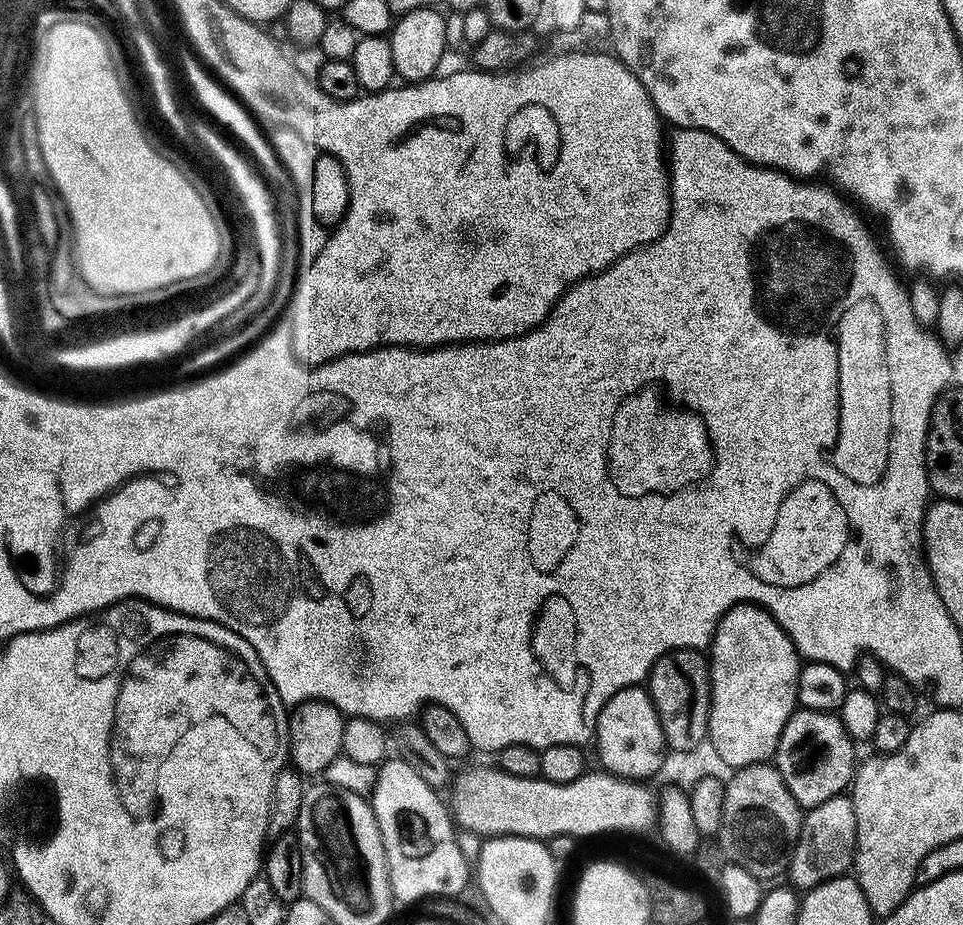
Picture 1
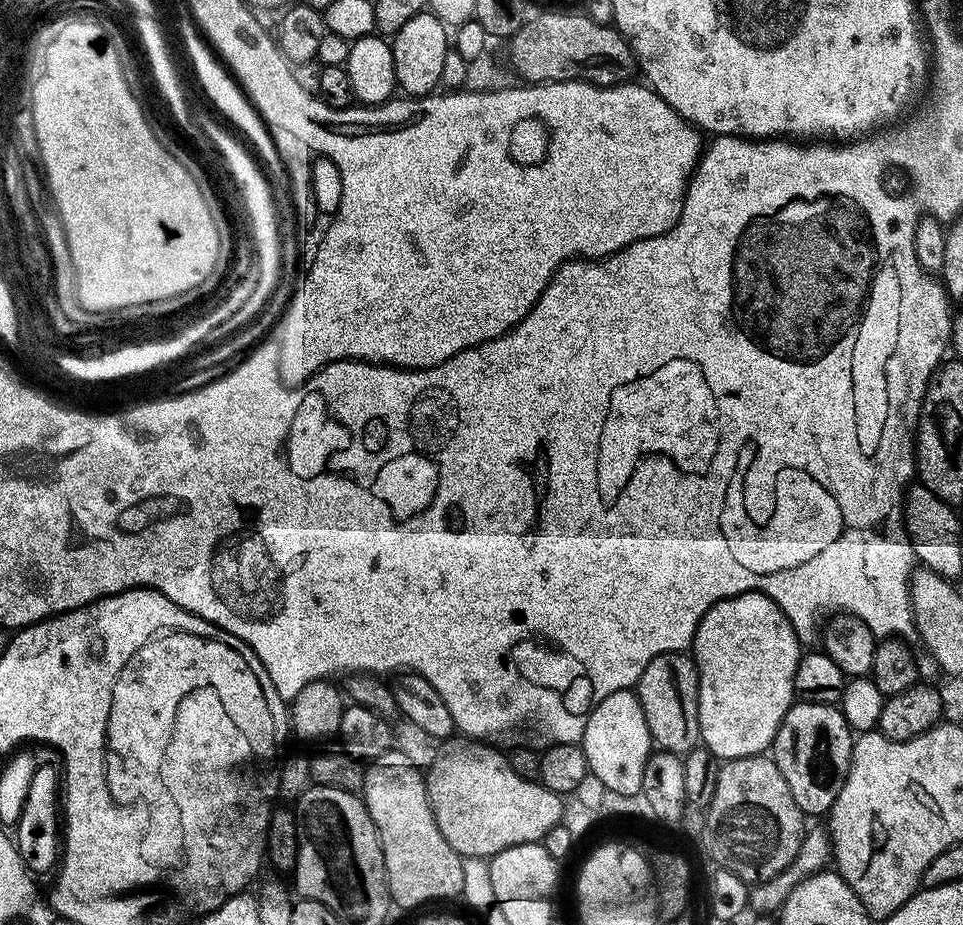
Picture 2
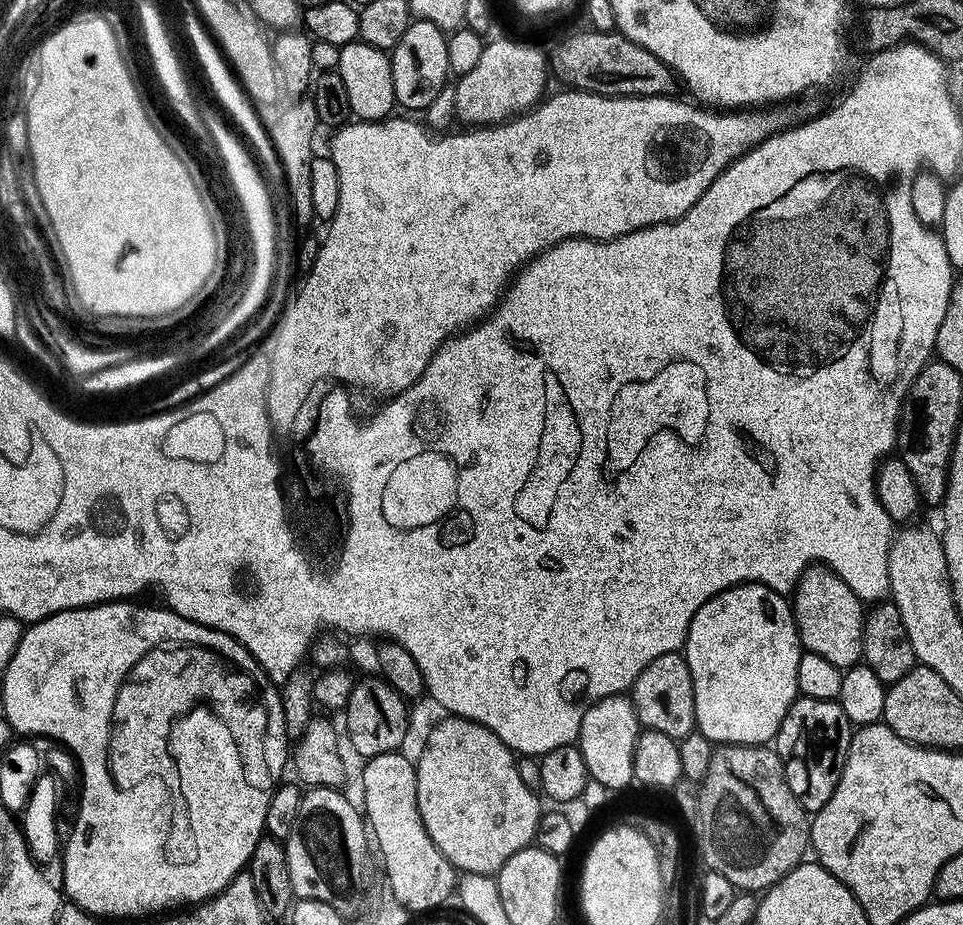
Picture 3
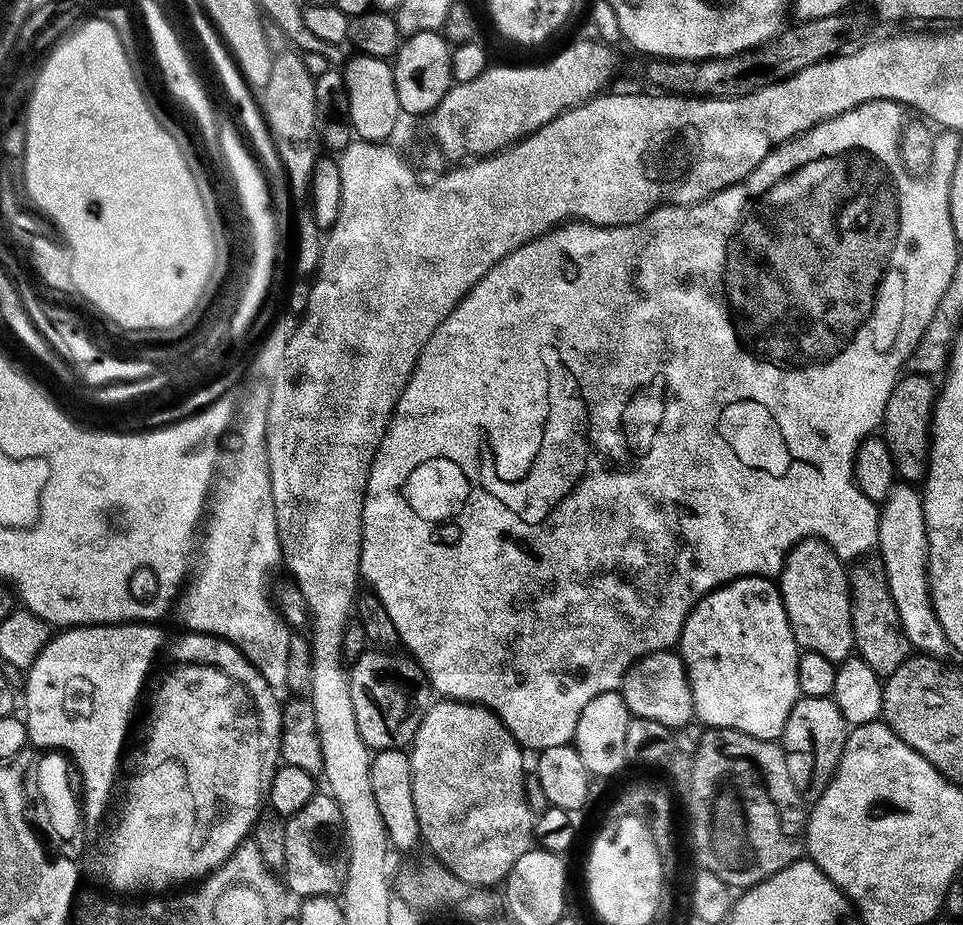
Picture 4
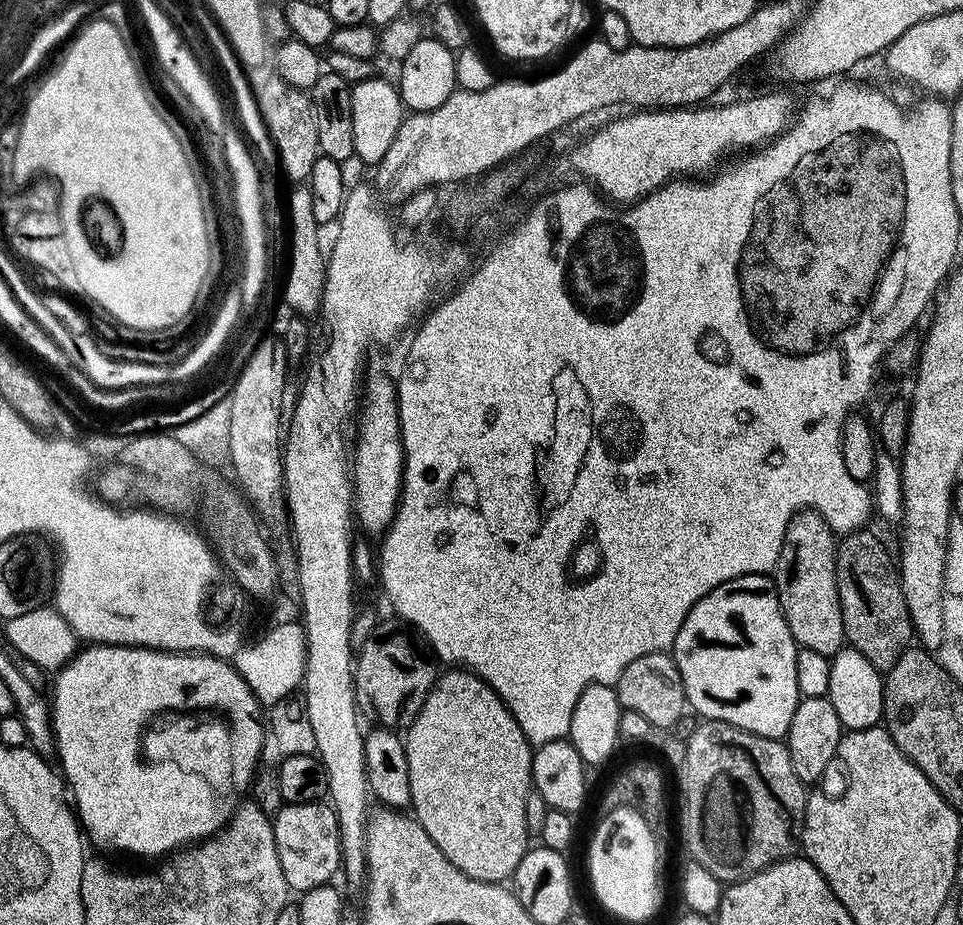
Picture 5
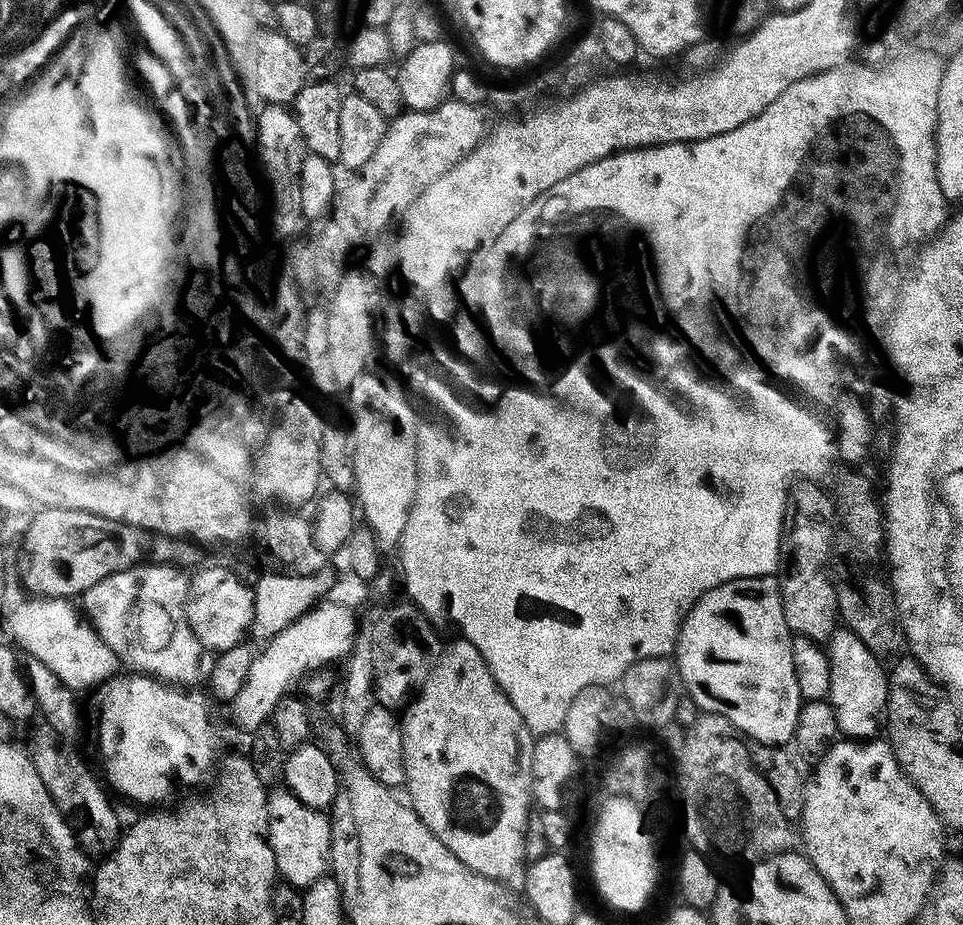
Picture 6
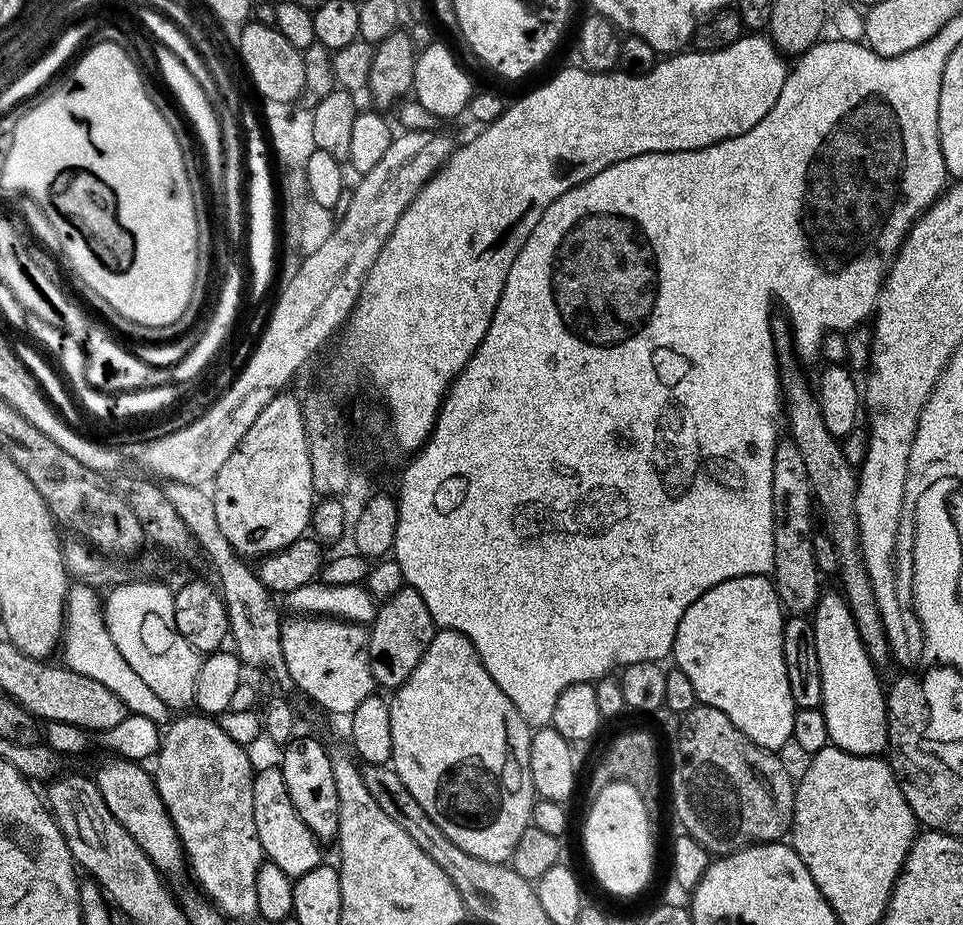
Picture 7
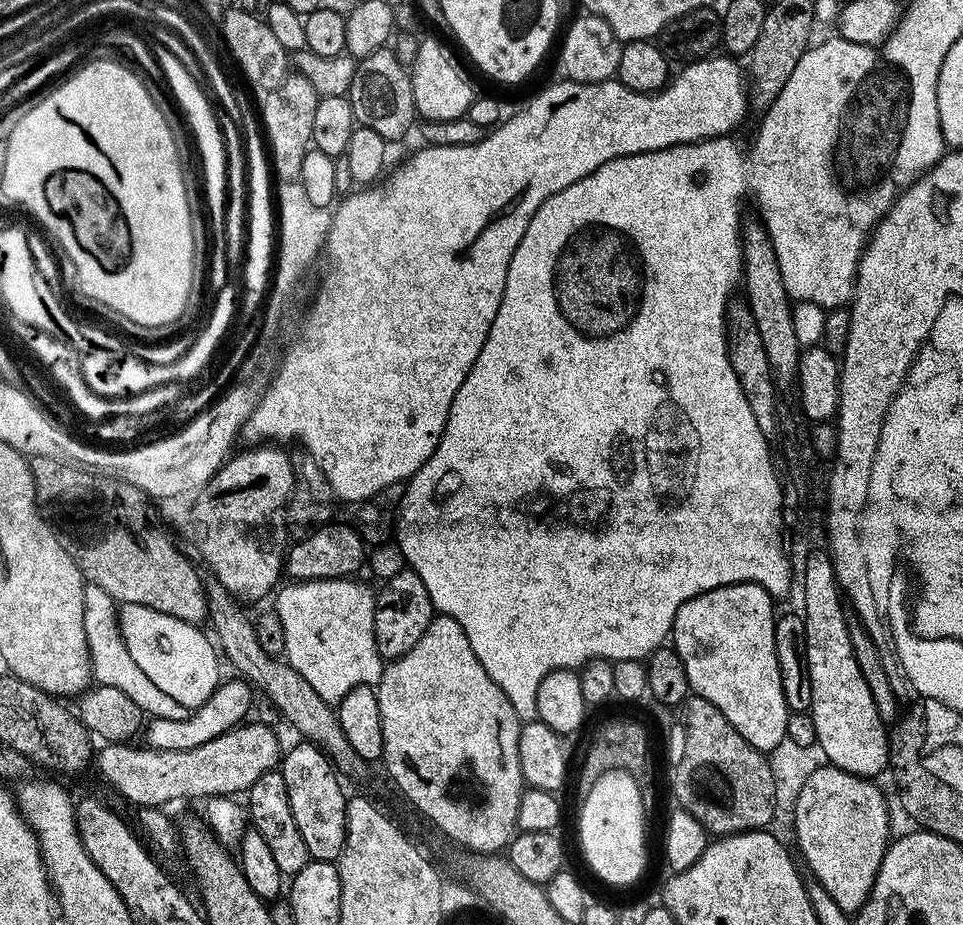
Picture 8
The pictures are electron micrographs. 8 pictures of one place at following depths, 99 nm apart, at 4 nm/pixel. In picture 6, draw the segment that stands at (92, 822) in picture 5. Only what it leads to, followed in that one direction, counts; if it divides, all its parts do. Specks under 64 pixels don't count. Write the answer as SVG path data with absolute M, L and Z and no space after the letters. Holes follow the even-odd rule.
M117 674L111 679L104 680L99 685L98 691L100 693L96 696L96 704L100 707L100 717L96 720L96 744L100 747L100 764L104 767L103 779L106 781L107 787L111 789L113 793L121 792L121 794L134 801L142 804L152 804L154 802L162 801L170 790L170 777L174 776L178 778L184 784L198 784L211 770L212 766L215 767L216 750L218 748L217 740L210 736L210 730L212 728L212 716L208 713L209 697L203 692L188 692L192 690L185 690L180 686L173 686L164 683L163 680L157 680L155 676L145 676L143 674Z

